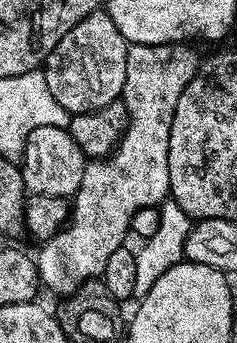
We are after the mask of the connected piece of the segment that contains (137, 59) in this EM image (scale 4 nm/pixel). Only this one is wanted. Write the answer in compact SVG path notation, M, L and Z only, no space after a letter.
M160 44L159 46L131 45L126 51L126 79L122 89L121 101L128 108L128 124L126 134L118 141L118 149L105 160L87 161L84 168L84 180L77 194L72 198L70 220L51 238L45 239L36 253L39 280L41 285L54 294L69 296L75 294L86 282L101 279L105 272L108 258L116 248L127 241L126 233L130 230L130 221L141 210L149 206L161 207L167 201L170 192L168 180L168 136L172 132L172 116L176 112L176 100L180 100L180 92L197 75L200 65L200 54L190 50L189 45Z

